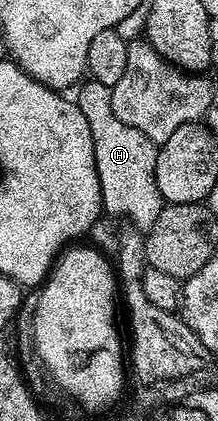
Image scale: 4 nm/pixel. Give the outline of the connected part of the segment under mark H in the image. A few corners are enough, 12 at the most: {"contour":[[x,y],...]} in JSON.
{"contour":[[110,86],[78,90],[103,209],[146,232],[165,205],[158,147],[117,120]]}

